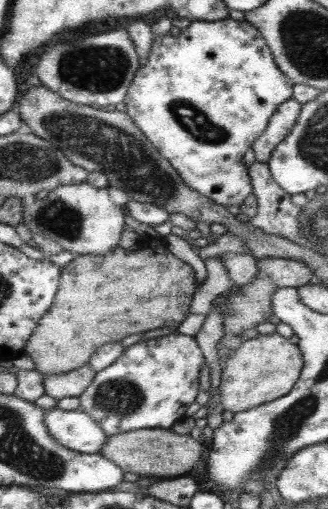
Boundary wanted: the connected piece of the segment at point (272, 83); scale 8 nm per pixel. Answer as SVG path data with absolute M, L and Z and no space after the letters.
M226 17L226 20L215 20L214 22L190 21L190 24L180 29L180 34L172 36L153 36L148 58L144 65L140 65L138 73L132 77L128 92L124 95L123 102L126 105L126 114L131 121L140 129L140 132L148 139L148 142L164 157L174 170L180 175L180 178L197 193L206 196L213 203L222 205L224 208L228 205L238 205L251 192L249 183L248 168L243 163L243 154L252 146L253 140L260 136L260 133L266 128L272 113L279 104L291 98L293 82L277 68L271 52L260 36L260 33L251 24L245 20L232 20Z

